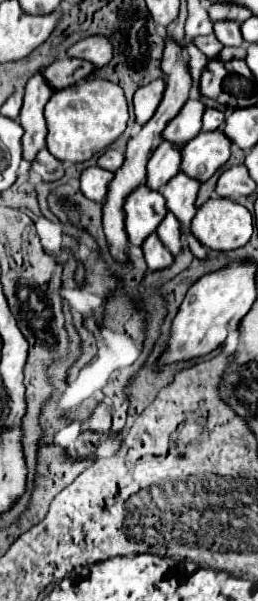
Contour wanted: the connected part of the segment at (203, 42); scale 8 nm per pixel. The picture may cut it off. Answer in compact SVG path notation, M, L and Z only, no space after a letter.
M210 34L210 36L200 36L200 38L194 40L194 44L196 44L208 58L216 58L216 54L220 54L220 48L224 48L224 46L220 46L220 40L218 40L214 34Z

